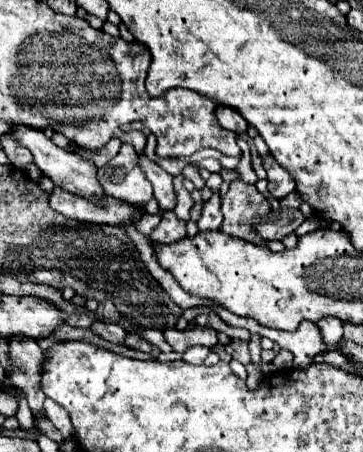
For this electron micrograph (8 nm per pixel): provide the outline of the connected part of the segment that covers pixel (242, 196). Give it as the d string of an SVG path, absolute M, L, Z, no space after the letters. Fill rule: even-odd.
M231 181L229 191L221 199L221 203L221 211L225 217L221 225L223 233L267 247L267 241L257 235L255 227L261 219L265 219L271 213L271 205L267 197L255 189L255 185Z

